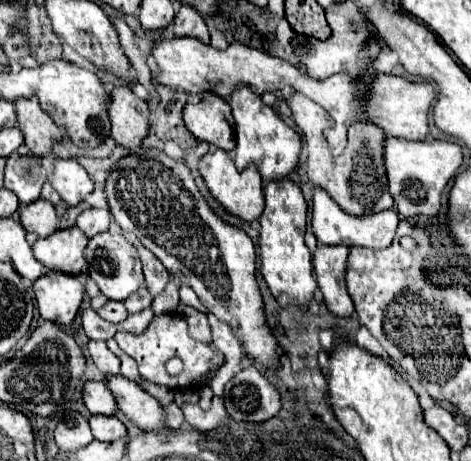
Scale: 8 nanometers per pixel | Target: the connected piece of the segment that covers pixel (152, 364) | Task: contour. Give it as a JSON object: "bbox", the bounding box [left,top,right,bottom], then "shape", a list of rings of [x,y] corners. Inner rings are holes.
{"bbox":[114,314,224,390],"shape":[[[162,314],[162,316],[154,316],[150,326],[142,332],[142,334],[130,334],[130,332],[118,332],[114,336],[114,340],[118,342],[118,346],[136,360],[140,376],[146,378],[148,382],[154,384],[162,384],[168,386],[172,390],[176,388],[184,388],[184,386],[198,386],[204,382],[204,378],[208,376],[210,370],[218,368],[224,362],[224,356],[220,352],[216,352],[212,346],[196,342],[188,336],[188,326],[186,320],[180,314]],[[170,358],[180,358],[184,362],[184,372],[178,376],[170,376],[166,372],[166,362]]]}

